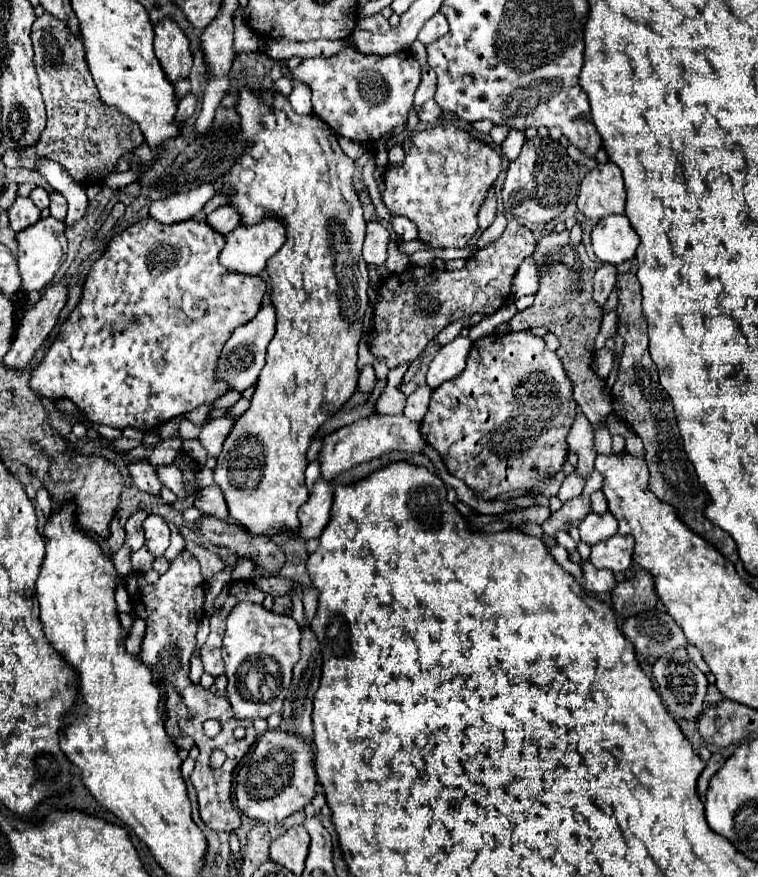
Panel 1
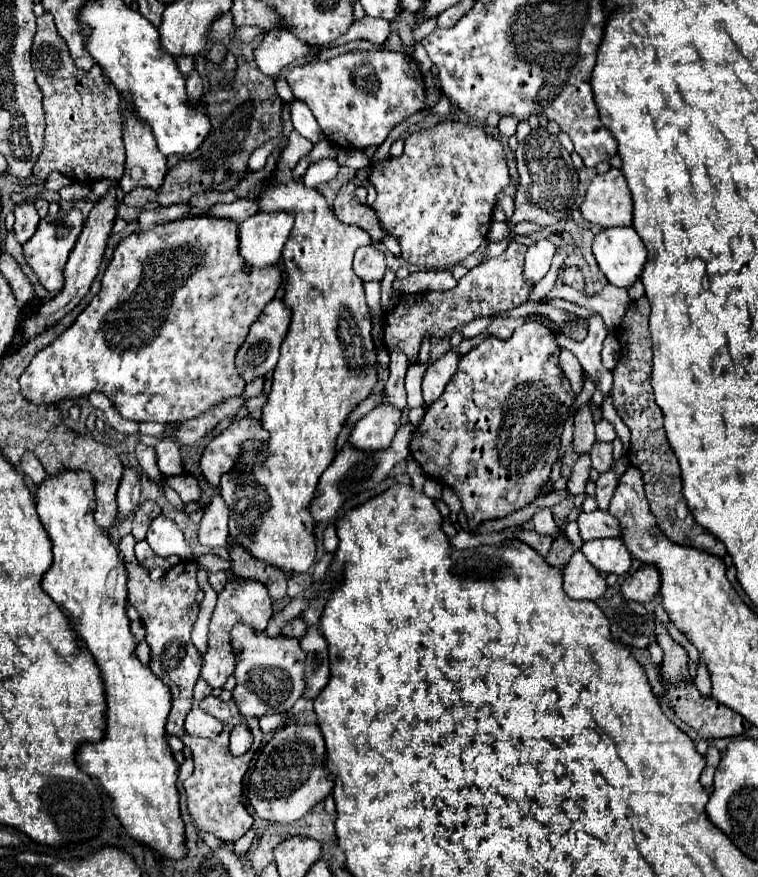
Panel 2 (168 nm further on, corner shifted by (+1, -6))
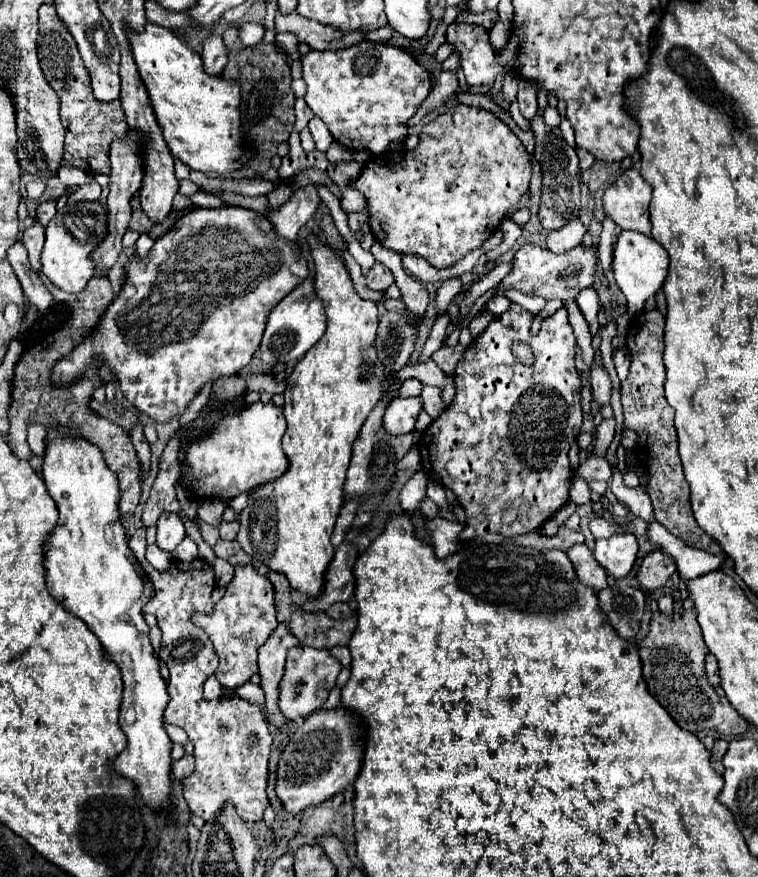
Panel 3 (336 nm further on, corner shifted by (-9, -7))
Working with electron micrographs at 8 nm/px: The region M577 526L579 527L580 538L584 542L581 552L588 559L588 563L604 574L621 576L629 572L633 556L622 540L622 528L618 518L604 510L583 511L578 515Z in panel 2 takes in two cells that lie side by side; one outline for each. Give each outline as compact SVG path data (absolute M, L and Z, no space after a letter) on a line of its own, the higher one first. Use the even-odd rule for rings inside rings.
M604 510L581 512L577 518L580 538L583 542L590 540L621 537L622 528L618 518Z
M622 537L584 542L581 552L596 570L616 576L627 574L633 560L633 556L626 548Z

